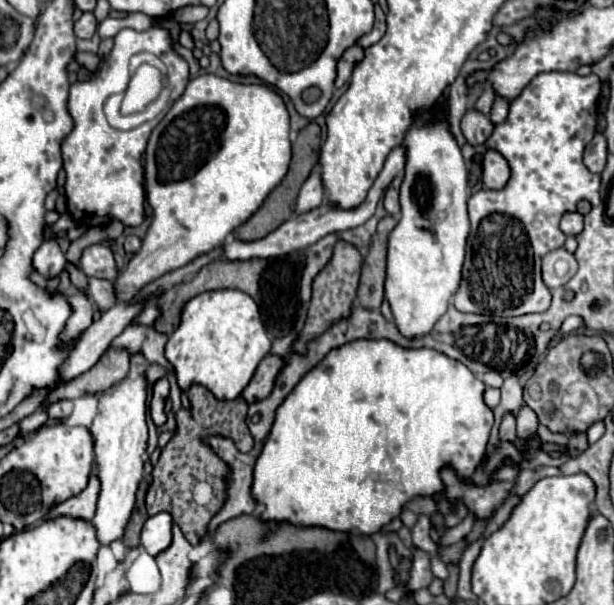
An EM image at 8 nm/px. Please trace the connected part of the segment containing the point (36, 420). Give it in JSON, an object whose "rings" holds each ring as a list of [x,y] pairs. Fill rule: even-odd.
{"rings":[[[36,411],[36,413],[28,415],[28,417],[24,417],[24,419],[20,421],[20,427],[22,427],[22,431],[24,431],[24,433],[32,433],[32,431],[40,429],[40,427],[44,425],[44,421],[46,421],[46,419],[48,419],[46,411]]]}

